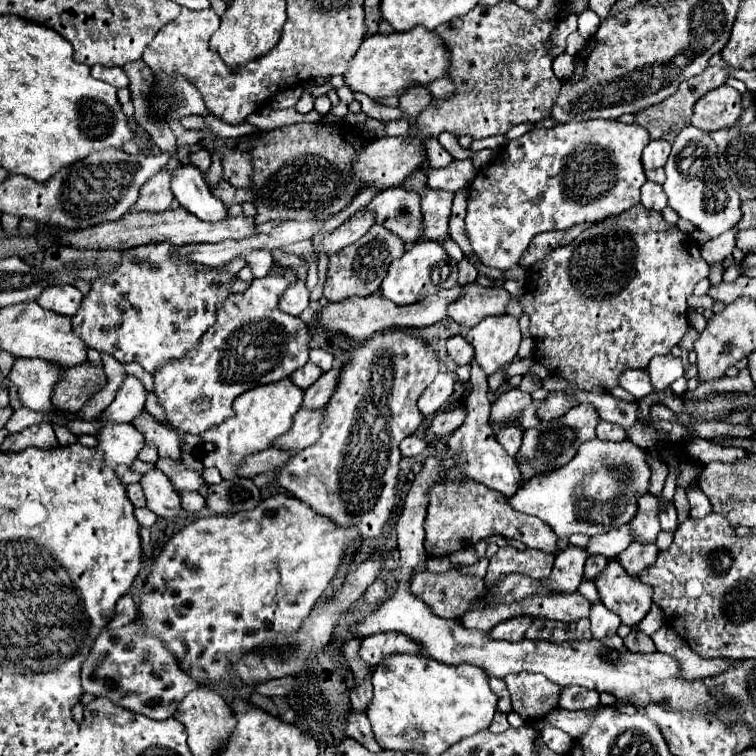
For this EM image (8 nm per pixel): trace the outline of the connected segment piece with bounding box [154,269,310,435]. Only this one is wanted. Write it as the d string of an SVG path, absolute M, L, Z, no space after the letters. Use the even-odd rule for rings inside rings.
M286 269L282 273L266 275L264 279L254 279L244 293L228 295L216 311L216 323L202 335L200 343L194 349L190 349L184 357L170 359L156 369L154 395L158 397L160 407L166 411L166 421L170 425L184 429L190 435L200 435L210 427L222 423L226 417L230 417L232 401L238 395L256 385L284 379L308 361L310 327L300 317L292 317L278 309L278 299L282 297L286 285L294 279L296 273L292 269Z

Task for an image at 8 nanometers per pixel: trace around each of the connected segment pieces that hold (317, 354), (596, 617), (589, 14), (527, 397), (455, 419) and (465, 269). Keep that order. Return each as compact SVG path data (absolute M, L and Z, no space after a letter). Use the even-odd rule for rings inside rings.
M310 349L310 361L322 371L330 371L334 367L334 357L324 349Z
M600 601L592 603L592 607L590 607L590 621L592 621L592 637L596 637L596 639L614 635L618 631L618 627L620 627L618 615L608 611Z
M586 9L578 15L578 33L584 37L584 39L590 39L600 27L600 17L592 11L592 9Z
M510 389L502 393L494 403L492 403L492 415L490 423L510 423L524 407L528 407L532 401L530 393L524 393L520 389Z
M458 407L458 409L448 409L438 413L436 417L432 417L428 431L438 435L438 437L448 437L452 431L456 431L466 419L466 409Z
M466 257L458 263L458 271L460 271L460 275L458 275L458 285L472 283L472 281L476 281L476 277L478 277L478 269L476 269Z

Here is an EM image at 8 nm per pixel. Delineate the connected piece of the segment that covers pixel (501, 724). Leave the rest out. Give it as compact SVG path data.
M496 711L496 715L494 715L494 719L492 719L492 723L490 723L488 729L490 729L492 733L504 733L508 727L510 727L510 725L508 725L508 721L506 721L506 715L500 713L500 711Z

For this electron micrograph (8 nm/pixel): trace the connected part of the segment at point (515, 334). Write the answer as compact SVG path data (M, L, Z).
M490 315L466 331L466 341L474 347L476 363L486 375L512 361L520 347L520 325L514 315Z

